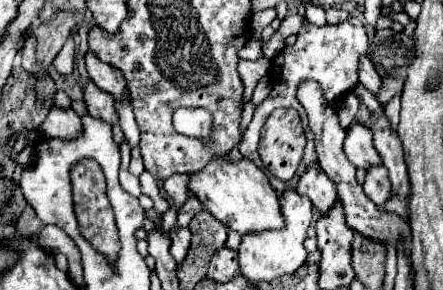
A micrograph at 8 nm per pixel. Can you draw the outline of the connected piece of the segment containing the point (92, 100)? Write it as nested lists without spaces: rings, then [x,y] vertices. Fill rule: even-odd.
[[[89,83],[85,87],[85,97],[83,101],[87,103],[87,109],[89,109],[89,115],[95,117],[95,119],[101,119],[101,121],[107,121],[111,127],[113,127],[113,139],[117,145],[121,145],[125,141],[123,137],[123,131],[119,127],[119,115],[115,111],[115,99],[113,95],[101,91],[97,85]]]

